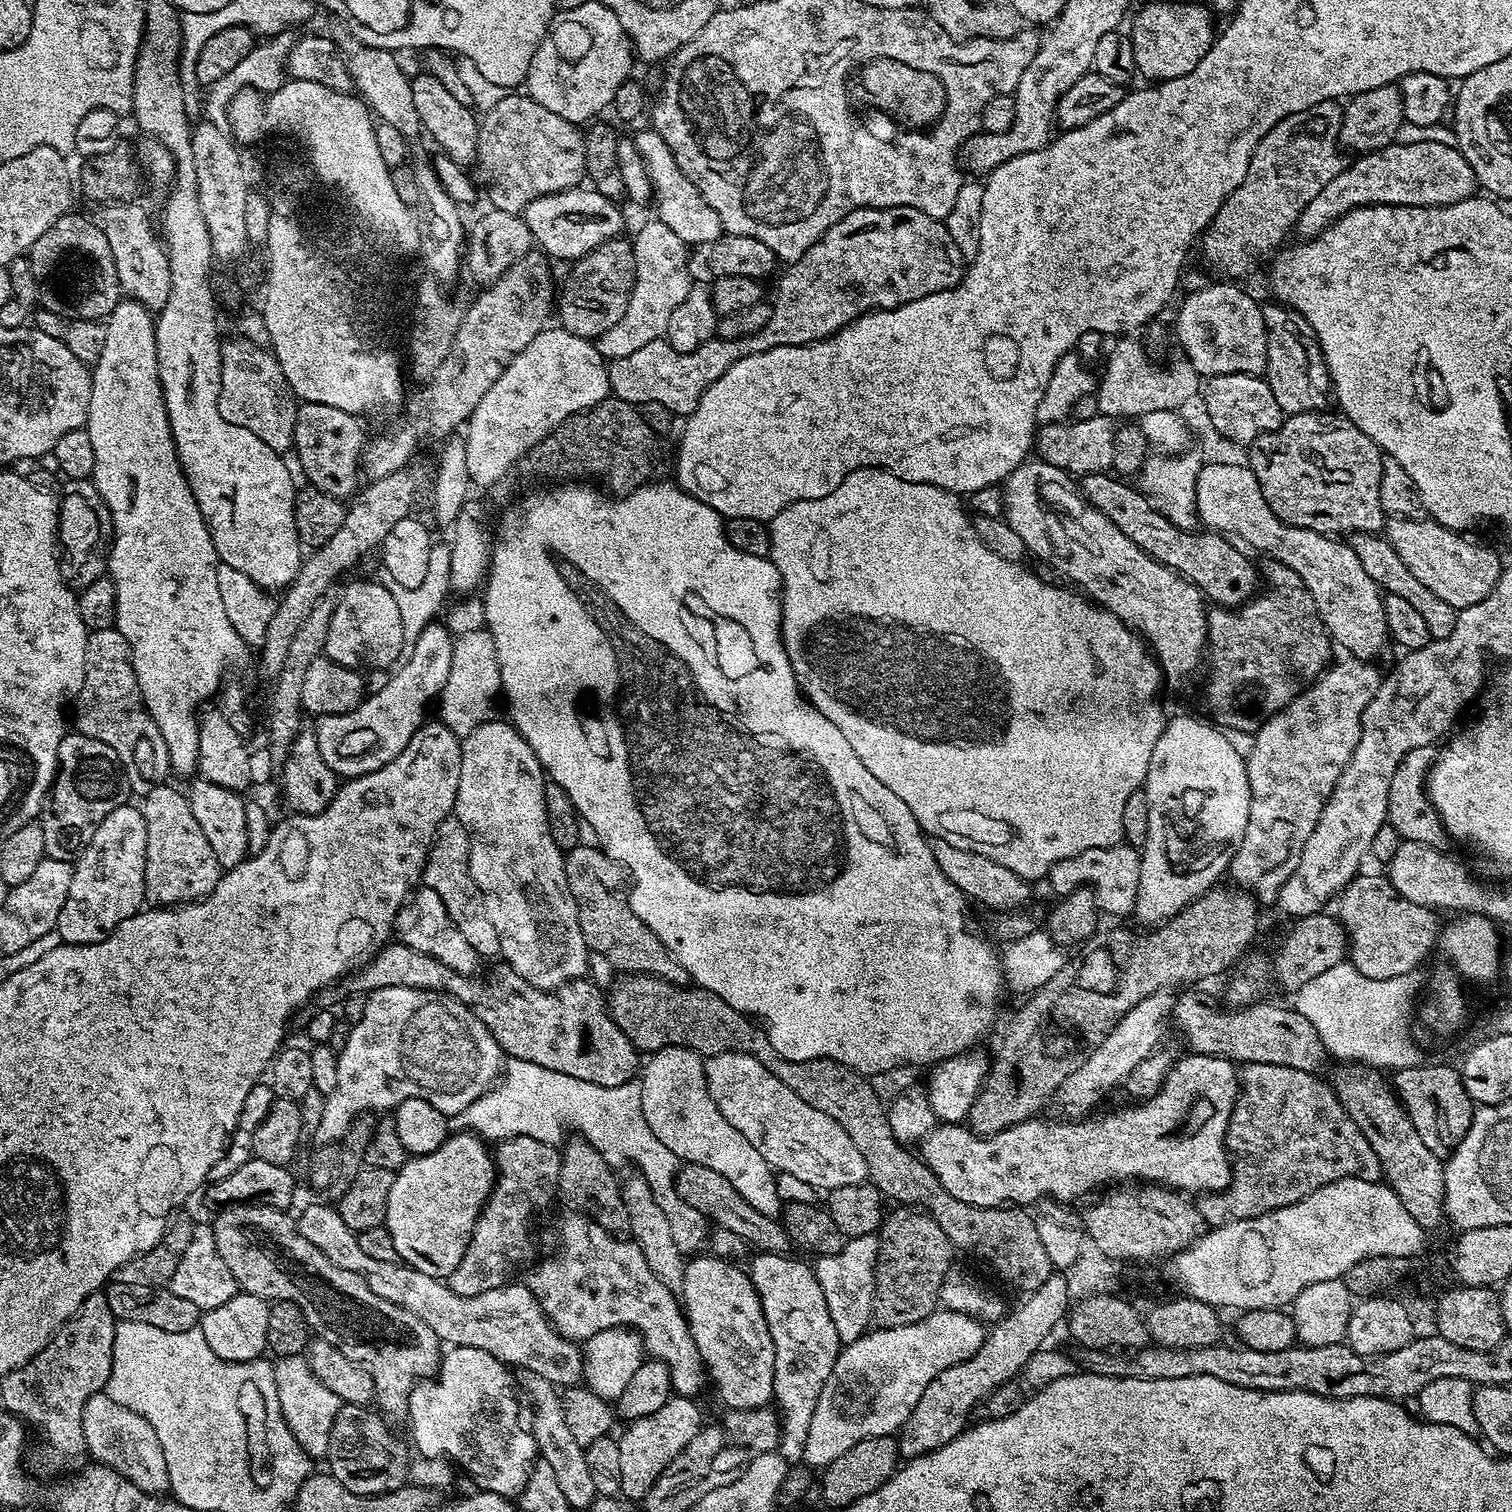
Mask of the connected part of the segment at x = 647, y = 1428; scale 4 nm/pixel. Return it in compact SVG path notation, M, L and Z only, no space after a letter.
M672 1395L666 1406L654 1410L654 1414L646 1414L646 1418L638 1418L627 1425L628 1428L618 1436L618 1455L622 1473L620 1496L629 1502L643 1501L644 1495L658 1482L662 1470L690 1446L690 1441L699 1434L702 1427L700 1408L691 1396Z

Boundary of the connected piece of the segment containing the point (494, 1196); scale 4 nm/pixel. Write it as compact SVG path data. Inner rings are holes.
M515 1134L497 1144L500 1145L494 1148L496 1183L480 1212L462 1262L446 1278L454 1294L486 1294L486 1290L503 1288L509 1283L508 1275L532 1252L532 1219L536 1211L558 1196L561 1149L557 1145Z

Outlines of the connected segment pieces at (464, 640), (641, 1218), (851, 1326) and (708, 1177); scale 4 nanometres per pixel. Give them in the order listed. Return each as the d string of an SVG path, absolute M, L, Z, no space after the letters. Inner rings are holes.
M483 627L459 633L453 639L450 674L438 697L440 723L447 726L457 738L466 737L470 730L497 715L496 699L499 701L501 696L498 650L494 650L494 638Z
M629 1171L629 1176L619 1181L622 1203L626 1206L631 1239L636 1241L637 1246L646 1254L646 1262L650 1262L650 1268L670 1290L677 1294L684 1290L684 1266L686 1263L685 1253L678 1250L678 1242L674 1242L674 1230L670 1226L670 1218L666 1218L666 1210L658 1206L654 1198L654 1190L650 1190L650 1182L641 1172Z
M875 1235L853 1236L845 1239L838 1254L815 1257L818 1286L822 1286L822 1294L826 1294L826 1310L830 1310L830 1319L834 1322L834 1330L838 1330L841 1345L854 1343L869 1331L873 1323L872 1295L875 1294L875 1262L879 1244L880 1240Z
M685 1163L676 1174L676 1192L687 1204L694 1206L694 1210L698 1210L702 1215L708 1217L709 1221L712 1221L717 1227L726 1228L730 1232L740 1235L747 1245L754 1247L757 1251L784 1254L791 1249L792 1243L788 1232L783 1228L783 1223L775 1217L759 1213L750 1202L746 1202L742 1198L742 1194L738 1193L738 1190L735 1190L734 1186L722 1174L716 1170L710 1170L710 1166Z

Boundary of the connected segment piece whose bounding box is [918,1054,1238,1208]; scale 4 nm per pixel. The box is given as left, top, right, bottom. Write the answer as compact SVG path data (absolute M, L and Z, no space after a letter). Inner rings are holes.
M1187 1055L1173 1063L1164 1083L1151 1096L1132 1102L1129 1108L1108 1112L1097 1120L1033 1118L987 1138L977 1136L963 1123L940 1122L920 1141L919 1155L950 1195L983 1208L1032 1206L1045 1198L1068 1206L1071 1200L1080 1200L1103 1184L1132 1182L1128 1180L1156 1180L1152 1182L1184 1194L1220 1192L1232 1181L1232 1162L1226 1141L1228 1119L1238 1091L1238 1068L1233 1061L1221 1056ZM1183 1124L1184 1136L1176 1136Z

